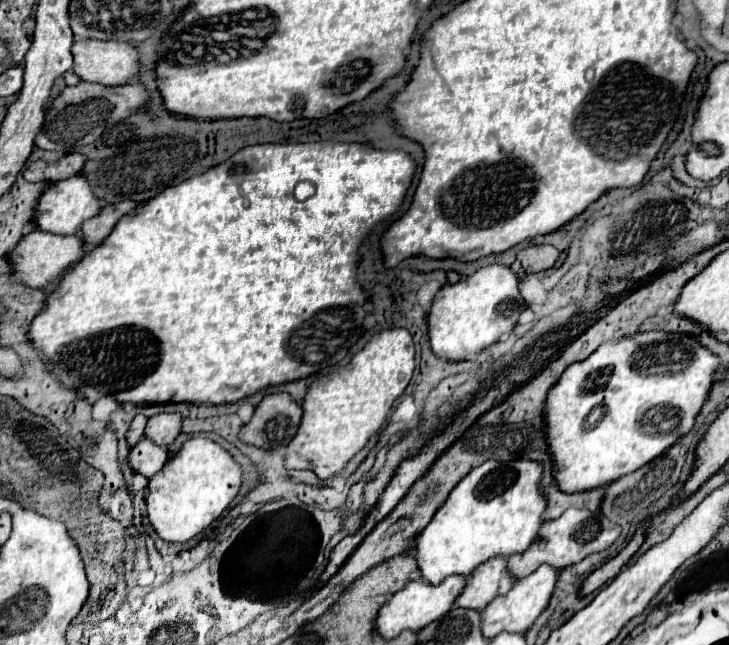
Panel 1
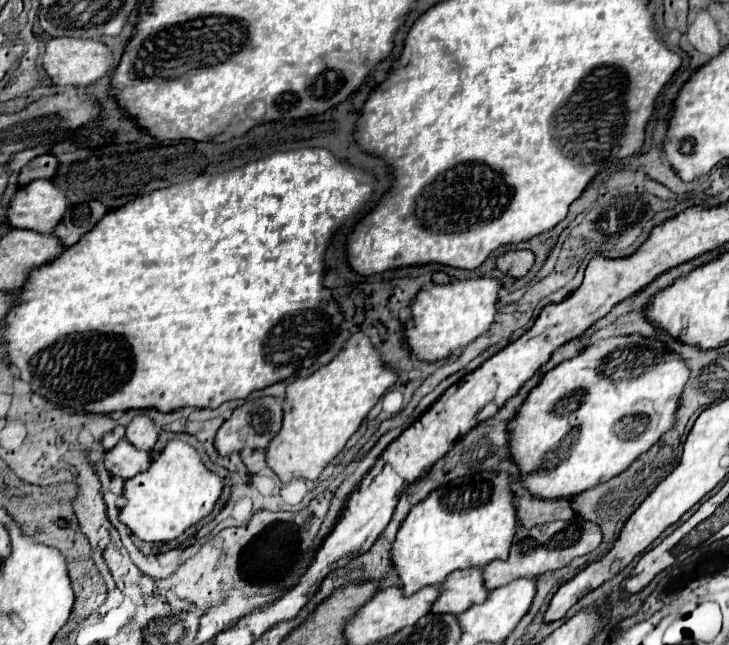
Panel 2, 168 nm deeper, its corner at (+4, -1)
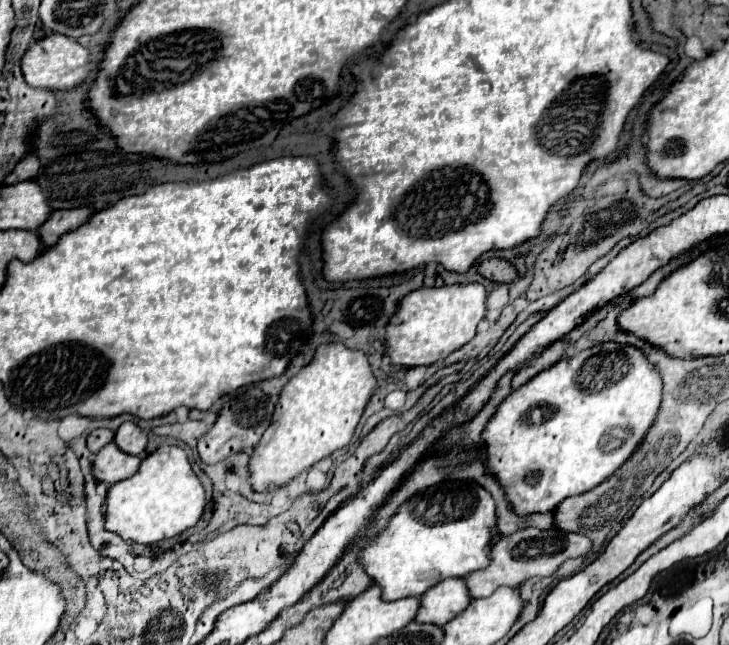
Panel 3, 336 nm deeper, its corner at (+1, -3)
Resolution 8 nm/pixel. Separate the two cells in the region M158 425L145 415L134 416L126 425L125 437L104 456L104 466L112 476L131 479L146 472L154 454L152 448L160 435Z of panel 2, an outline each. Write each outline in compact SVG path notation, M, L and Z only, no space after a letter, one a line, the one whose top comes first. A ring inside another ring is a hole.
M145 415L134 416L126 425L124 440L135 446L137 450L152 452L152 448L160 435L158 425Z
M121 439L106 452L104 466L112 476L121 476L123 480L128 480L146 472L153 456L152 452L137 450L127 440Z

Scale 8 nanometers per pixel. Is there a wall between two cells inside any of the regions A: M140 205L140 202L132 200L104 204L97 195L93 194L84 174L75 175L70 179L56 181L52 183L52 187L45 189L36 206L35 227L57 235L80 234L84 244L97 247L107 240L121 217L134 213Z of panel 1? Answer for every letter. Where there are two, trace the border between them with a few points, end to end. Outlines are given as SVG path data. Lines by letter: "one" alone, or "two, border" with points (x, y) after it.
A: two, border (104, 204), (95, 216), (82, 223), (79, 228), (80, 233)

